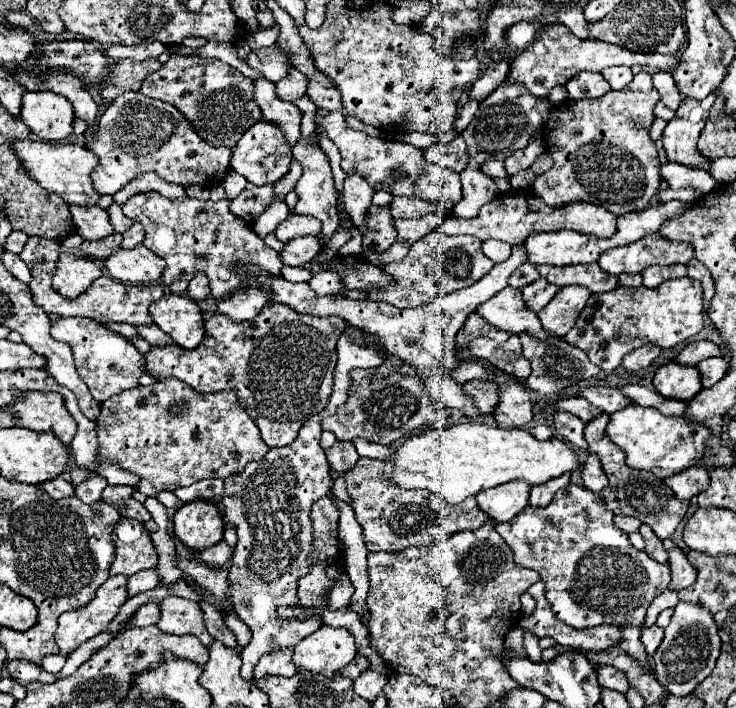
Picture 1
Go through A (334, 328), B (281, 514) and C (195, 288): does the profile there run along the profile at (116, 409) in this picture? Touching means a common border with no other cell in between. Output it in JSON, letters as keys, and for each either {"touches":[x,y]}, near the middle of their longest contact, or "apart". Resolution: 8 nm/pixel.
{"A":{"touches":[222,390]},"B":{"touches":[246,464]},"C":"apart"}

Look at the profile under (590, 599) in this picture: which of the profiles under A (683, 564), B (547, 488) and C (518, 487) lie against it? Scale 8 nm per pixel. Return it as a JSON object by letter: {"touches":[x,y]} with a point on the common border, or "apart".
{"A":{"touches":[670,575]},"B":{"touches":[551,499]},"C":{"touches":[514,516]}}

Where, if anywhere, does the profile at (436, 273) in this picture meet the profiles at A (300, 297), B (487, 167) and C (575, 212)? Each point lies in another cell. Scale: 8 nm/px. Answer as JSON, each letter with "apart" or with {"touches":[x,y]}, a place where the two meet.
{"A":{"touches":[433,299]},"B":"apart","C":{"touches":[460,234]}}

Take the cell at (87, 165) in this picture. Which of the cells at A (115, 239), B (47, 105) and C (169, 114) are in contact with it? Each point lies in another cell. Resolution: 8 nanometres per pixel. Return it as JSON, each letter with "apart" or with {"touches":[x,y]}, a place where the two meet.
{"A":"apart","B":{"touches":[43,140]},"C":{"touches":[93,169]}}

